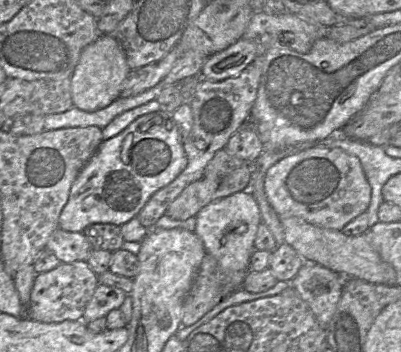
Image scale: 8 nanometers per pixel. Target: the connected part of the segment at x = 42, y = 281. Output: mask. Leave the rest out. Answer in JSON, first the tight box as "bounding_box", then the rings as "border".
{"bounding_box":[25,261,98,323],"border":[[[86,261],[60,263],[48,272],[36,274],[25,315],[30,319],[45,323],[81,320],[86,305],[91,300],[98,284],[98,275]]]}

